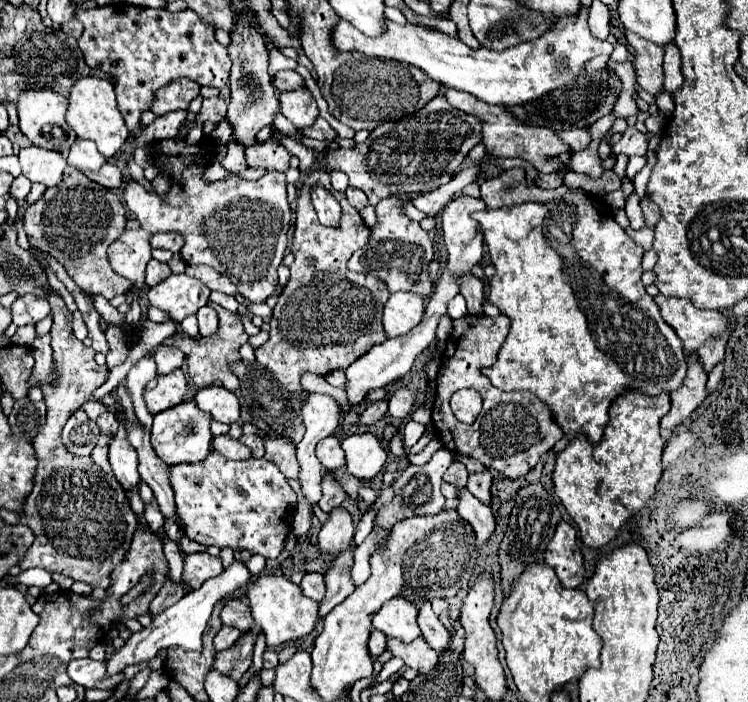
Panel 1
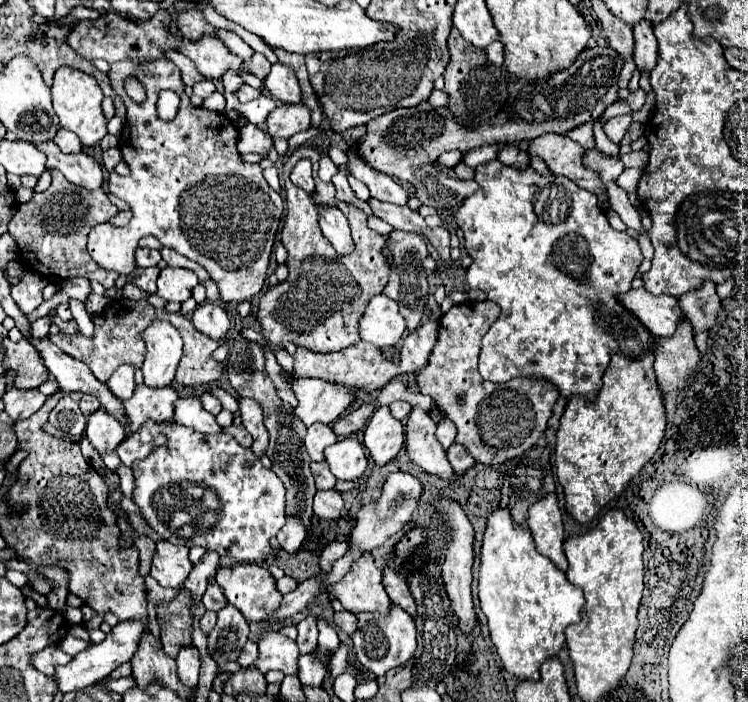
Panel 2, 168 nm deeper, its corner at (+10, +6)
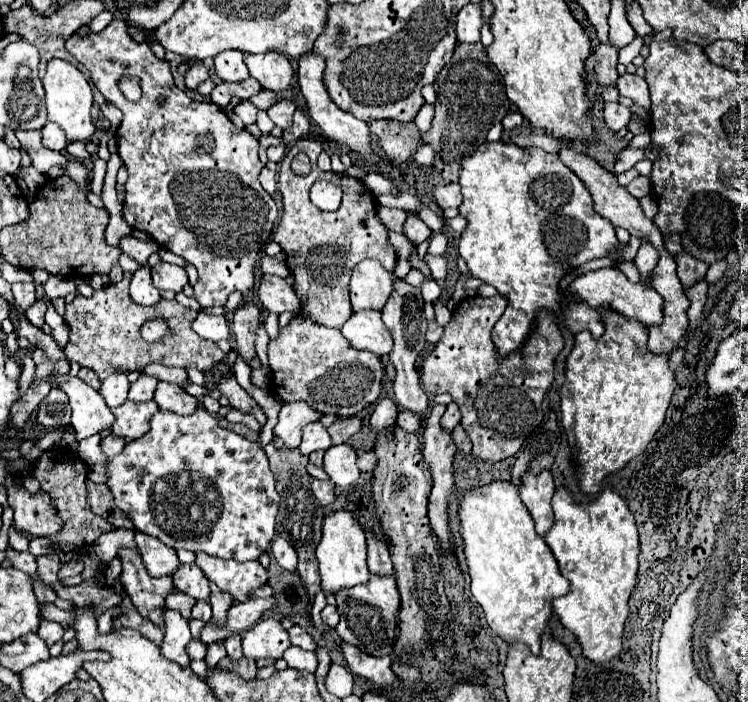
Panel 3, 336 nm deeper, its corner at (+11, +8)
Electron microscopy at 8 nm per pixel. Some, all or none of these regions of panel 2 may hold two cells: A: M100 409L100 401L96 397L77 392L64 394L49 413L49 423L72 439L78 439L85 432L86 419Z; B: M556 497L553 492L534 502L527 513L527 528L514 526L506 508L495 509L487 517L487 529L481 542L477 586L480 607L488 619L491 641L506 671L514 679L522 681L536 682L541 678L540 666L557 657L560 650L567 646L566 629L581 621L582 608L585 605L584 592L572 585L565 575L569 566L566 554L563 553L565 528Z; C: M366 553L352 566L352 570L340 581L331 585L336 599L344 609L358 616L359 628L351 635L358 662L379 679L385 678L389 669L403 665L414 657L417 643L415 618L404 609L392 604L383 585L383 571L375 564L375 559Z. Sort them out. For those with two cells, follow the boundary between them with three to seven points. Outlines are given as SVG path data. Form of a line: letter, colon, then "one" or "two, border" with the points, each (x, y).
A: two, border (70, 394), (69, 396), (78, 405), (86, 418)
B: two, border (528, 527), (535, 548), (559, 570), (564, 572)
C: two, border (392, 604), (388, 613), (367, 611), (360, 612), (358, 615)

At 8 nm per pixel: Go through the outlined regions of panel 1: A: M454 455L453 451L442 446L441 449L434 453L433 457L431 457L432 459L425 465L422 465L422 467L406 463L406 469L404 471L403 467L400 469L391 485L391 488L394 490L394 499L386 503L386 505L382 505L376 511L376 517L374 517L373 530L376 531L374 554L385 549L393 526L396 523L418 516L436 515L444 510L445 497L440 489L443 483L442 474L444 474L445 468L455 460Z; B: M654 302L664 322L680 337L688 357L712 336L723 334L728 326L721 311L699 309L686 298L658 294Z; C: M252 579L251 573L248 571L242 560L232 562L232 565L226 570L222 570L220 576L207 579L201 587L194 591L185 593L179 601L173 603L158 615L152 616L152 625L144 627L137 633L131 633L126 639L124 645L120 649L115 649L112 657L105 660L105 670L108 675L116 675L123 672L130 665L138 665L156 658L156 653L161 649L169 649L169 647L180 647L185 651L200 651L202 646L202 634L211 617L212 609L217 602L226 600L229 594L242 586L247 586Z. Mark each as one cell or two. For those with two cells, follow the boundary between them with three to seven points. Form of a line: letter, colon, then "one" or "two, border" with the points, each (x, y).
A: one
B: one
C: one

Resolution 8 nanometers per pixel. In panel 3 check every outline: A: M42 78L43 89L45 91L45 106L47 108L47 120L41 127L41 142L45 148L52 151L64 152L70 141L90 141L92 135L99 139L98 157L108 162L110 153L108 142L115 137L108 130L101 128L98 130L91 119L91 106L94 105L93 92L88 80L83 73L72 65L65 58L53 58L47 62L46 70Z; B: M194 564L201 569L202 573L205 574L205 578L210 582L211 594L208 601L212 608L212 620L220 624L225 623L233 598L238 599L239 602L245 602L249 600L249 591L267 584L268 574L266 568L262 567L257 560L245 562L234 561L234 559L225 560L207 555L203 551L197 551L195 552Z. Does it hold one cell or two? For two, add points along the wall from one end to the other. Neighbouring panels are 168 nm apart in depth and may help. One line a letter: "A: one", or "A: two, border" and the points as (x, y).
A: two, border (48, 122), (53, 121), (69, 141)
B: two, border (210, 584), (213, 583), (232, 598)

